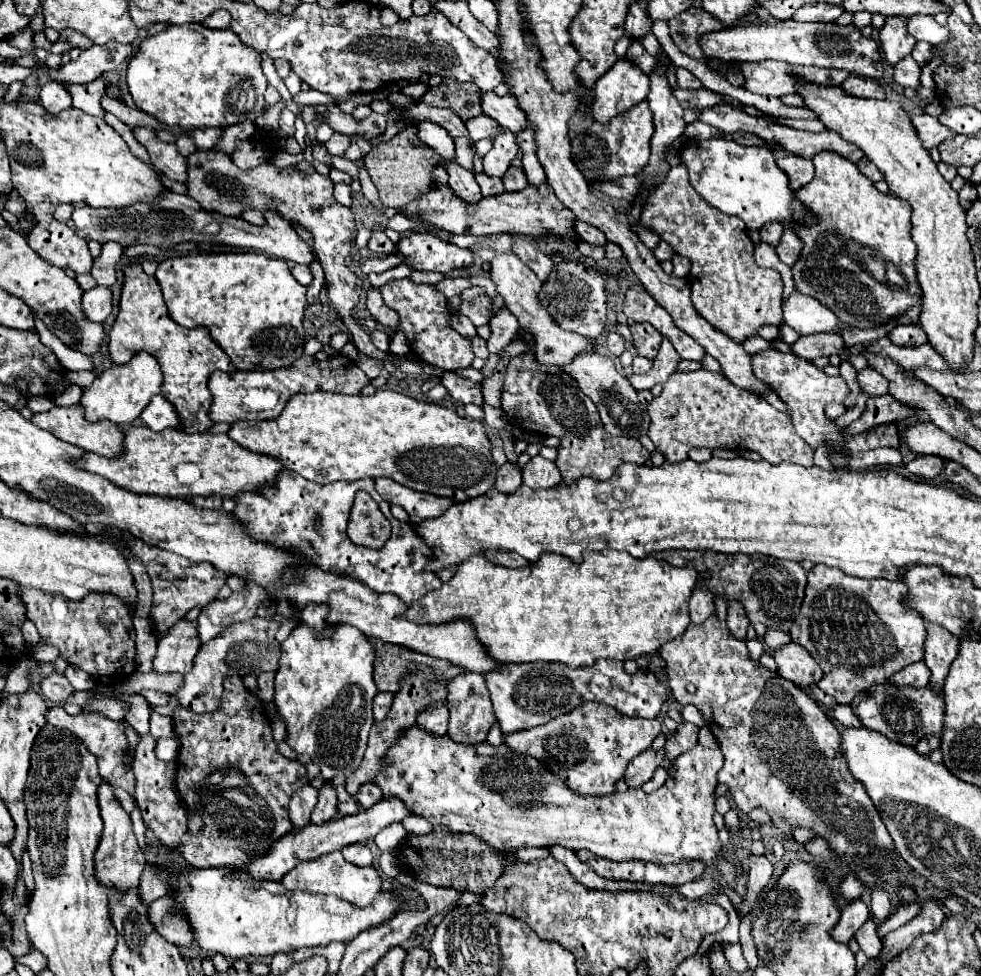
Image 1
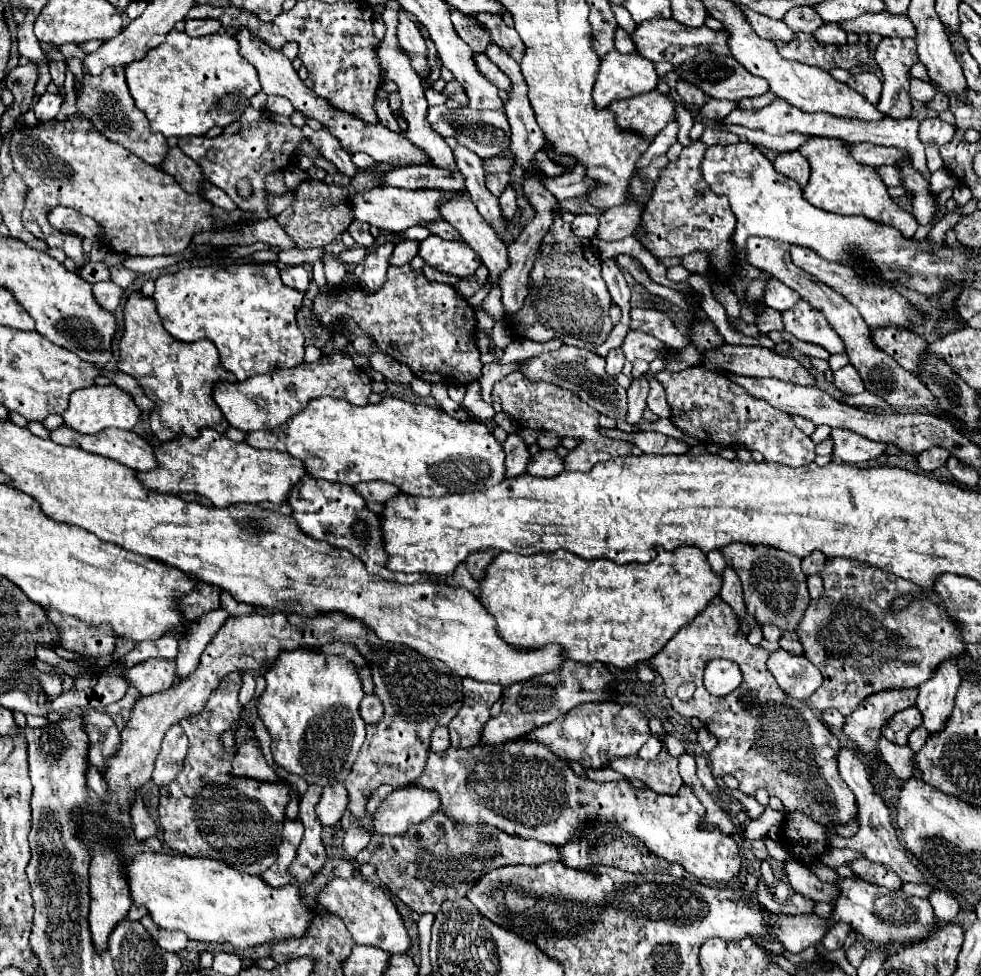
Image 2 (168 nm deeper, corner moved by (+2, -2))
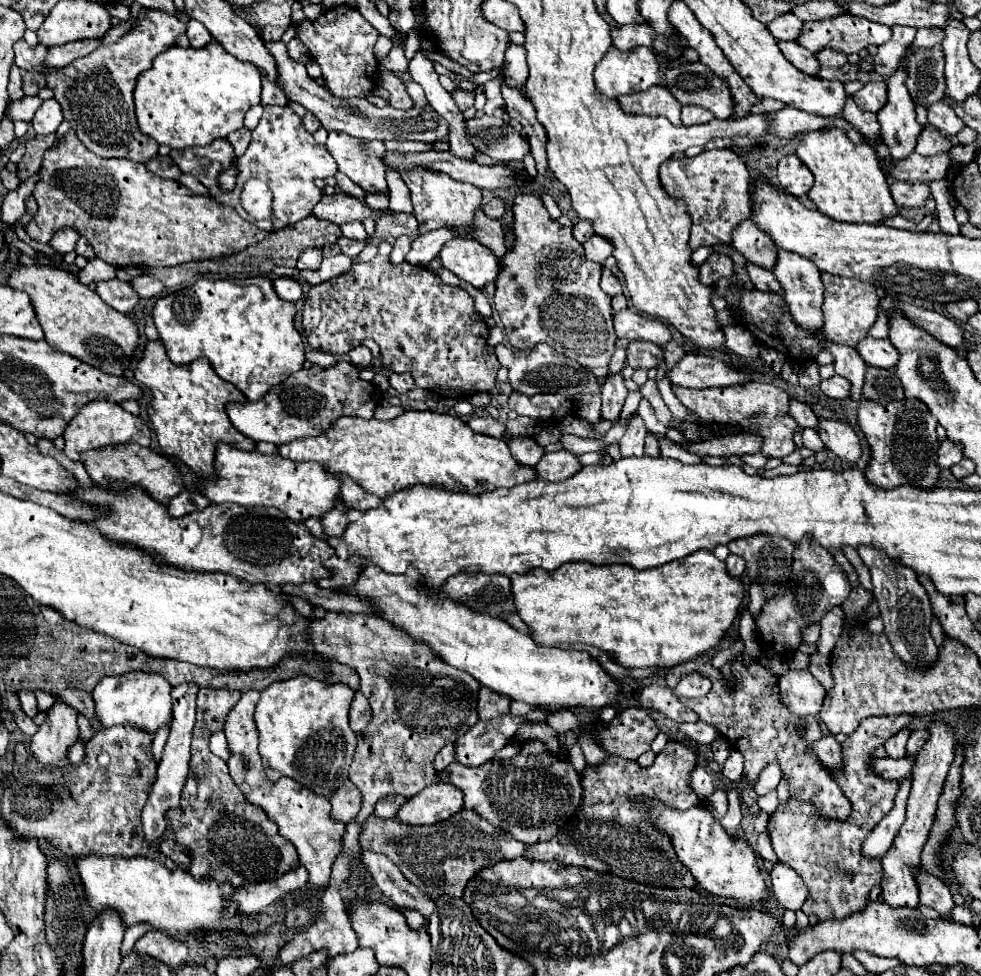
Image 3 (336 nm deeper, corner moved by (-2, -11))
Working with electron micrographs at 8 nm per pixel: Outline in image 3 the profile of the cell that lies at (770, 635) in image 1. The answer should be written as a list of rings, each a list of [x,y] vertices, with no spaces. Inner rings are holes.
[[[814,652],[814,654],[808,654],[810,658],[810,672],[814,676],[820,678],[820,684],[828,690],[832,688],[832,674],[830,674],[830,666],[828,666],[828,656],[820,654],[820,652]]]

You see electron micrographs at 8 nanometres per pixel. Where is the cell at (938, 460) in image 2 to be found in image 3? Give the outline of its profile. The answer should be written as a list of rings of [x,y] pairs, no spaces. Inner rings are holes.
[[[942,440],[940,444],[940,450],[938,450],[938,468],[944,470],[944,468],[952,468],[954,464],[958,464],[962,460],[962,448],[960,444],[952,442],[952,440]]]

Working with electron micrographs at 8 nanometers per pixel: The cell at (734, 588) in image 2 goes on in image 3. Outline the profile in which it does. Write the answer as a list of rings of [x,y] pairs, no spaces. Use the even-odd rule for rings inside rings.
[[[728,556],[728,560],[726,560],[726,568],[728,568],[728,574],[732,576],[732,578],[740,578],[742,576],[742,572],[744,572],[744,560],[740,560],[738,556]]]

